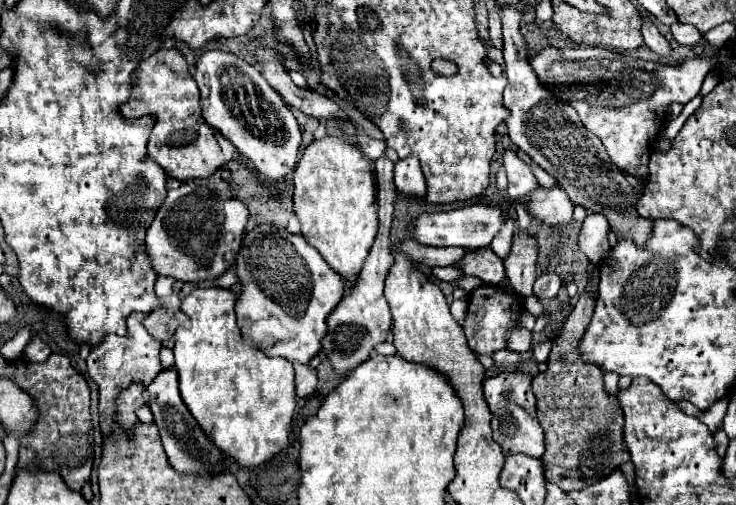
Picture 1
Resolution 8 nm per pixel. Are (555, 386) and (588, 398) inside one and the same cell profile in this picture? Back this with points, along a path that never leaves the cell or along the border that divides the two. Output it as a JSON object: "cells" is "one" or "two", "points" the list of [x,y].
{"cells":"one","points":[[574,389]]}

